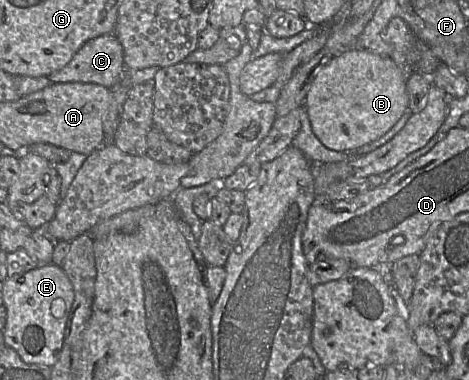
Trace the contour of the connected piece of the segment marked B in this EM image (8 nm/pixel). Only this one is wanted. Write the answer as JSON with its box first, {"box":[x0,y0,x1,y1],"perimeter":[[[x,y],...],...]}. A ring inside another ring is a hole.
{"box":[304,50,408,152],"perimeter":[[[351,50],[333,57],[314,79],[304,107],[317,138],[329,149],[354,152],[387,133],[408,110],[407,73],[391,58],[366,50]]]}

